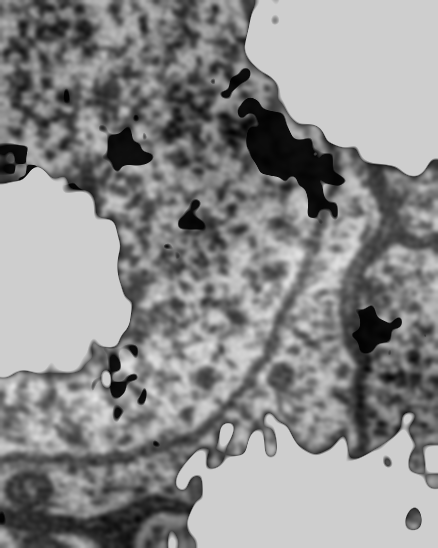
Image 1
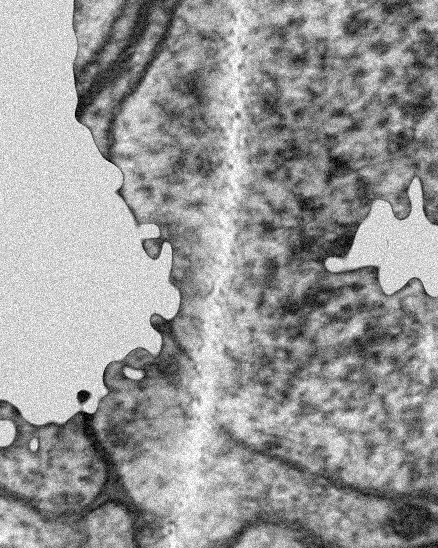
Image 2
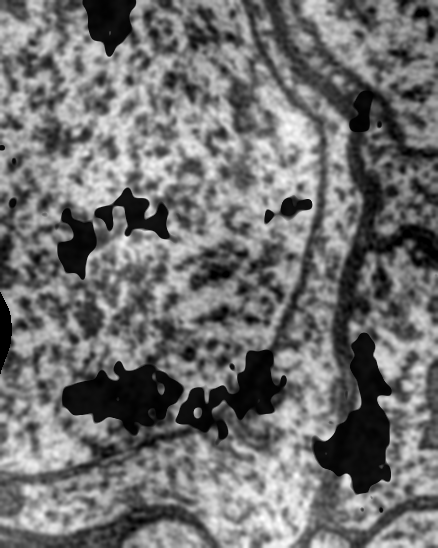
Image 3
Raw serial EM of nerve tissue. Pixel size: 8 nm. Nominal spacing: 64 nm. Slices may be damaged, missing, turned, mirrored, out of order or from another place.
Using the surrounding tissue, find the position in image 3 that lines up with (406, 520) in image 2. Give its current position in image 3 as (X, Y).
(10, 497)

